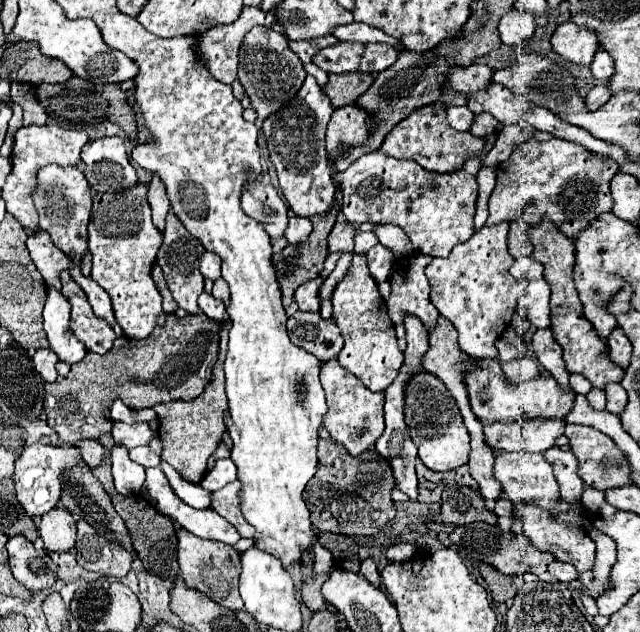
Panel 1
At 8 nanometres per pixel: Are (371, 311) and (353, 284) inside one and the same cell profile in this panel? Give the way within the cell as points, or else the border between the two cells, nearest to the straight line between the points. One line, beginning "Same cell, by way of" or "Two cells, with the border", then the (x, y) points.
Same cell, by way of (367, 294)

